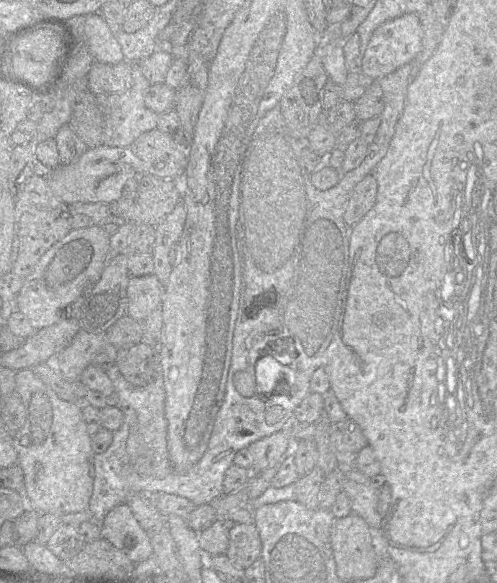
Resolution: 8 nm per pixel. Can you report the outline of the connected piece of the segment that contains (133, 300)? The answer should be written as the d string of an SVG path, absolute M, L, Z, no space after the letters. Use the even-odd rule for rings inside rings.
M154 274L131 276L128 284L128 315L143 322L154 310L161 307L165 284Z

